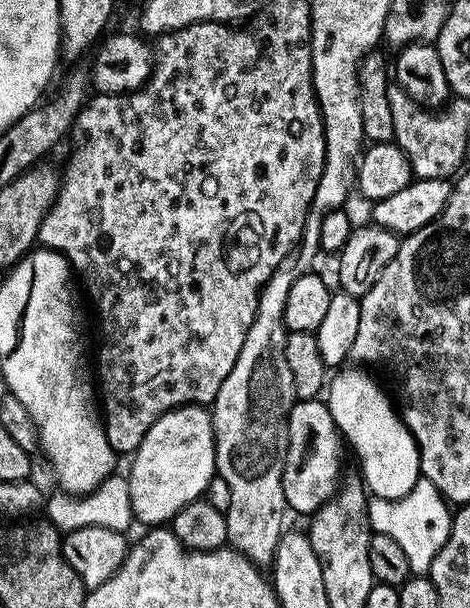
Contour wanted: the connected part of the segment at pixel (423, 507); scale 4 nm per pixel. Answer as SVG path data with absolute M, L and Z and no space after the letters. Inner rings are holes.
M421 478L413 486L413 490L409 490L409 494L396 500L371 496L367 502L367 517L372 533L388 535L401 546L401 551L405 554L410 571L414 575L427 576L433 566L433 558L437 558L441 546L445 546L449 538L453 512L447 497L439 493L437 486Z

